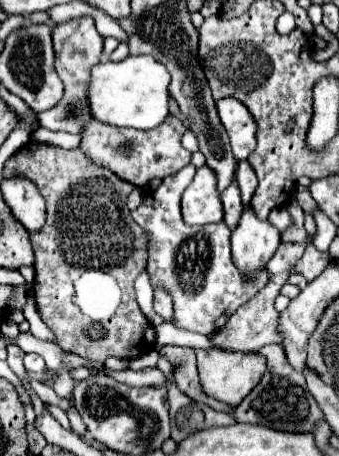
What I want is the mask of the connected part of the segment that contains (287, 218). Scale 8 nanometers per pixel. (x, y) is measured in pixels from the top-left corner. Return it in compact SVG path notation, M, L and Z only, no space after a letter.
M279 207L279 209L275 209L275 211L271 211L271 215L269 215L269 221L271 223L275 223L275 227L279 229L279 231L287 231L287 229L291 229L293 227L293 217L289 215L289 211L287 209L283 209L283 207Z

